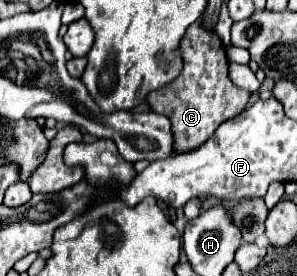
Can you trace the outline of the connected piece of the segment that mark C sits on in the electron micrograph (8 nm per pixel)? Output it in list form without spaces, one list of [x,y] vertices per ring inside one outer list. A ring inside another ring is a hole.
[[[195,21],[187,29],[179,51],[183,57],[181,75],[167,87],[155,89],[147,95],[151,109],[169,117],[171,121],[171,131],[175,137],[173,153],[193,151],[199,145],[203,145],[223,121],[237,117],[247,107],[247,101],[251,97],[249,91],[235,87],[229,79],[229,61],[225,47],[217,33],[205,29],[201,21]]]

